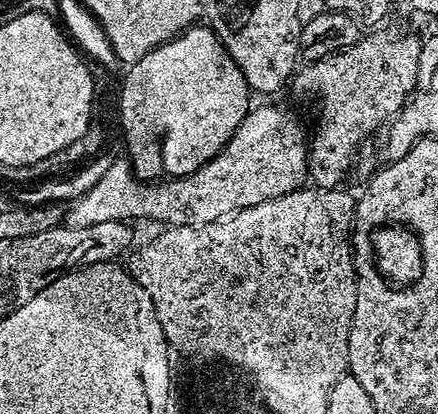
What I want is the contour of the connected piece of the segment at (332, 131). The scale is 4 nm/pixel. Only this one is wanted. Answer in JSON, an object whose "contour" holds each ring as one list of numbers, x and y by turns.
{"contour":[[379,31,376,35,364,34,352,47,345,47,336,55,326,55,316,63,306,64,294,76,293,83,301,90,319,95,319,124,315,127,315,135,313,131,310,136,307,152,309,179,316,188,338,188,342,184,339,182,343,179,343,171,351,167,351,158,354,157,359,143,365,142,379,126,382,128,402,111,404,103,411,98,417,87,420,42,420,36,415,35,397,35,387,31]]}

